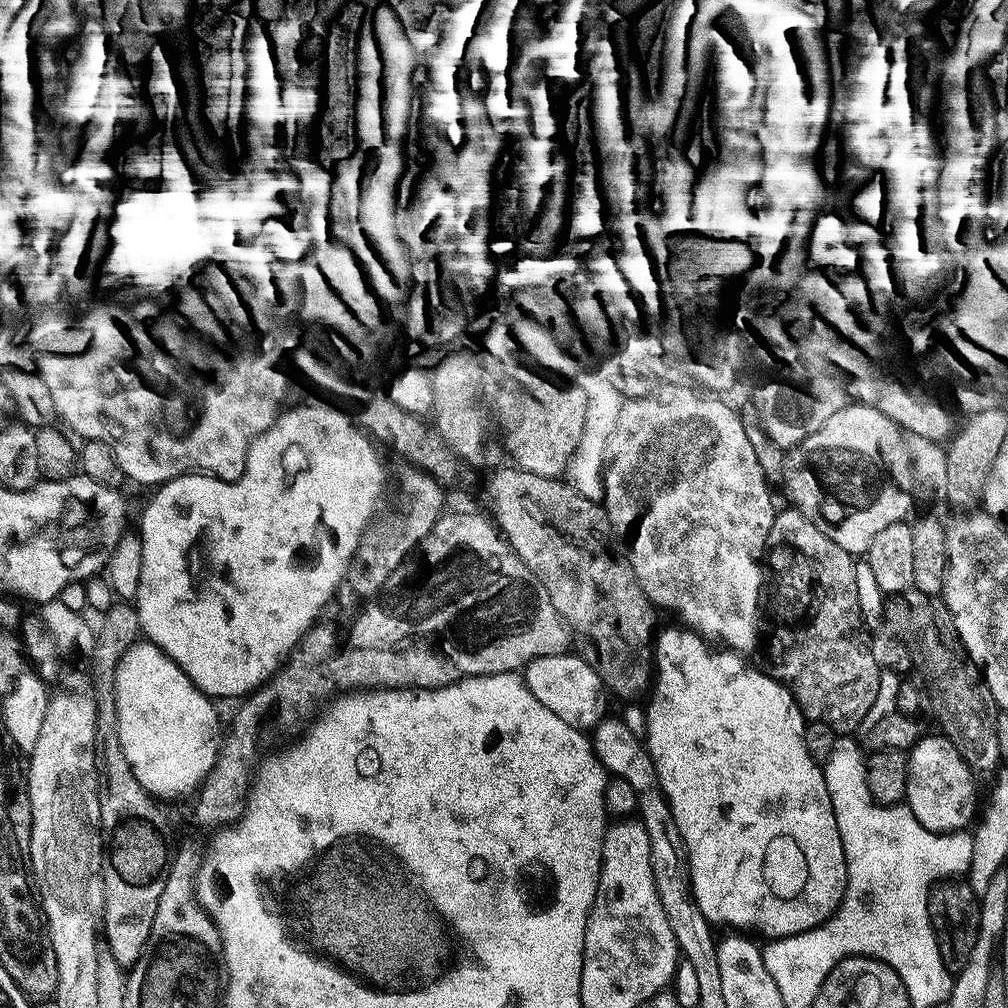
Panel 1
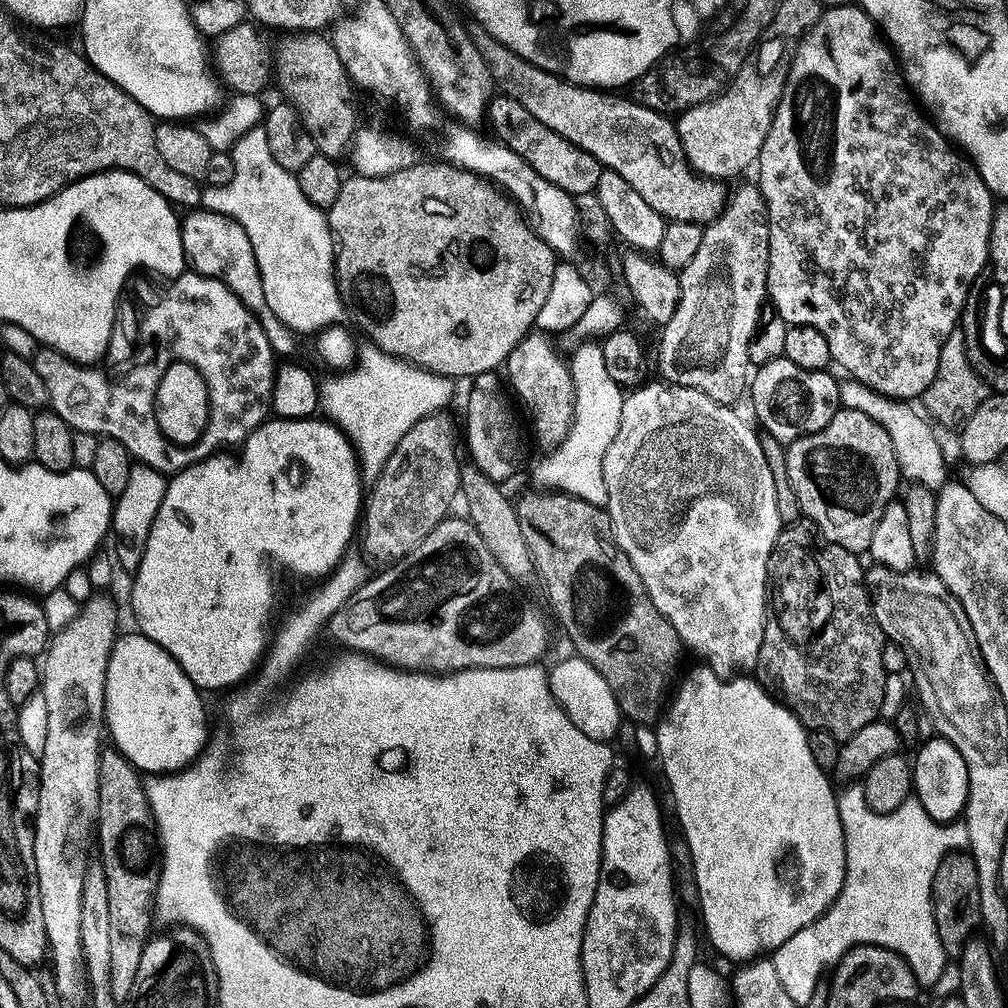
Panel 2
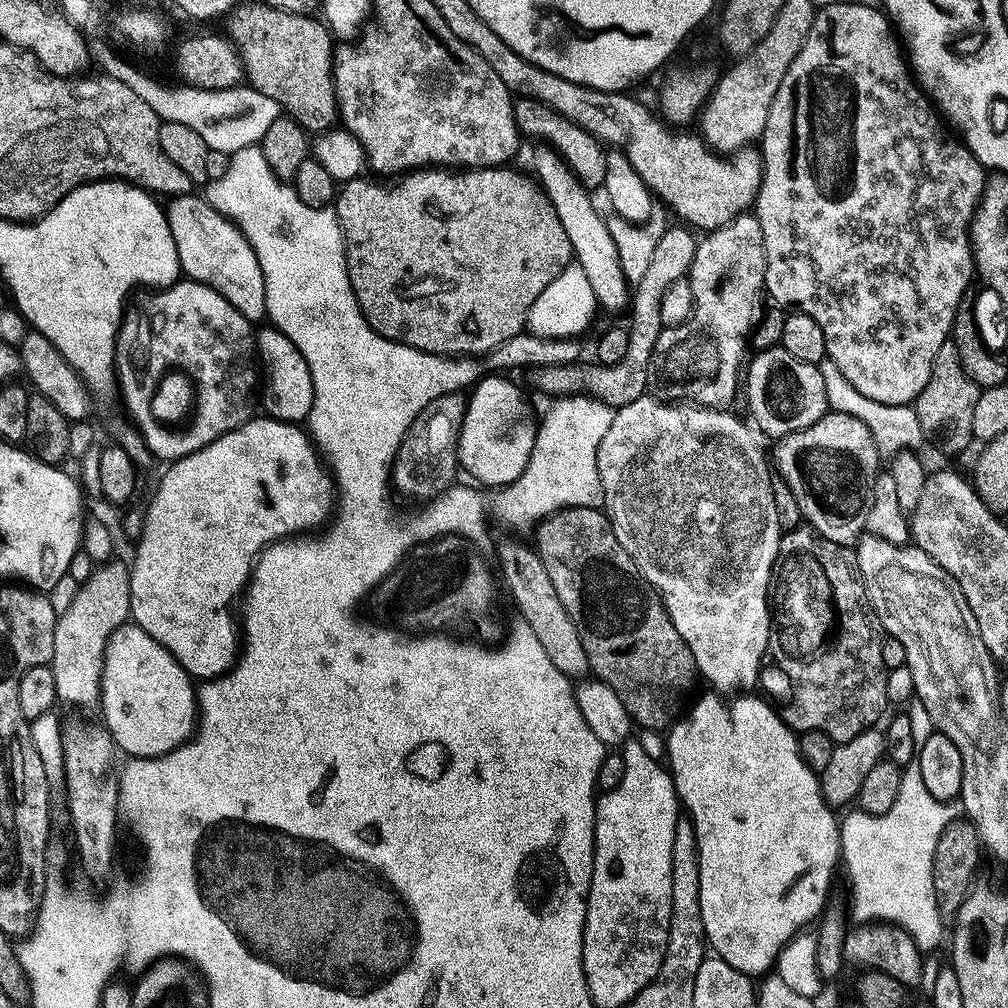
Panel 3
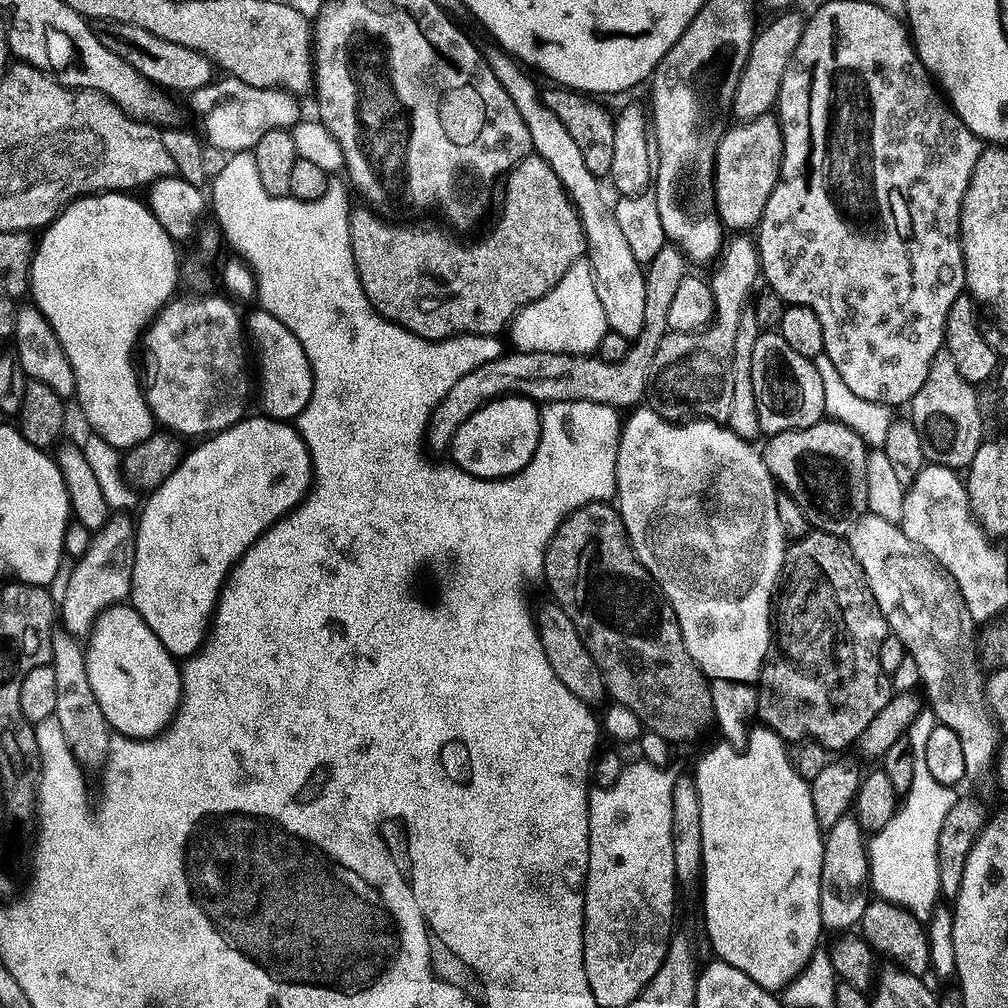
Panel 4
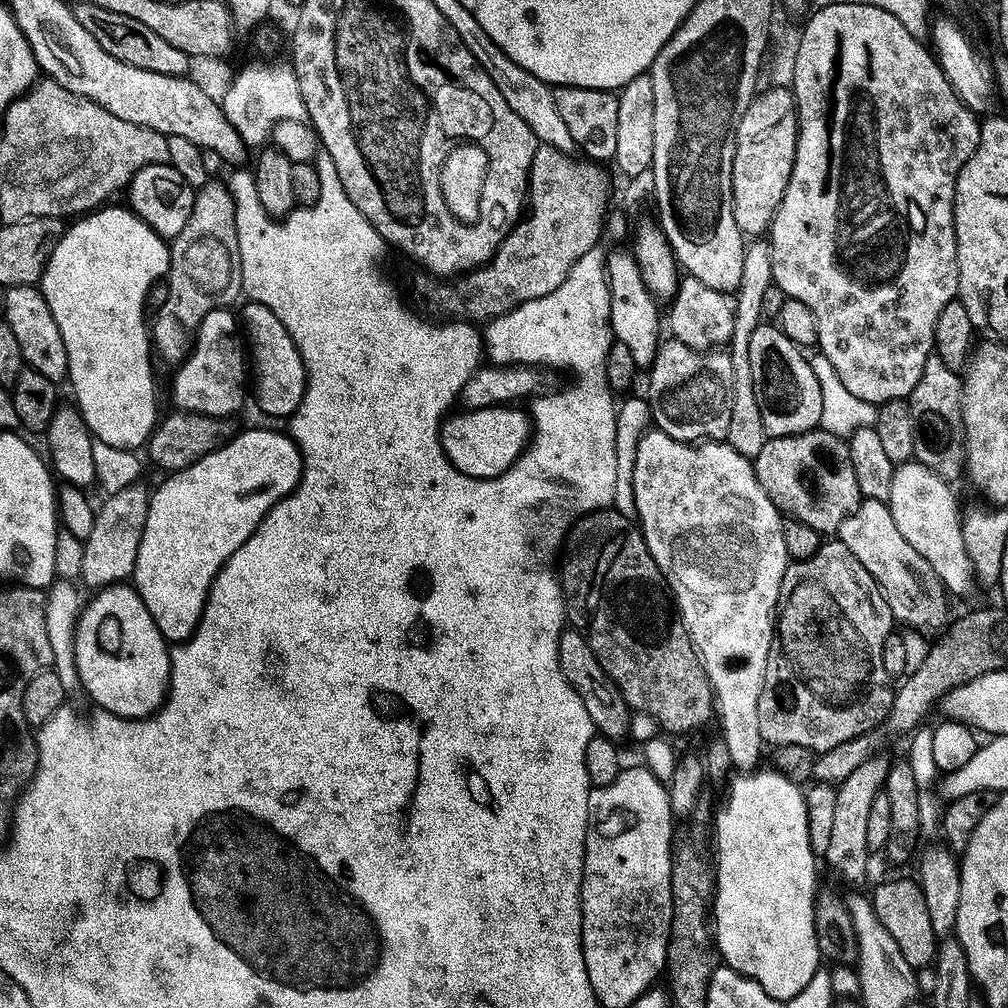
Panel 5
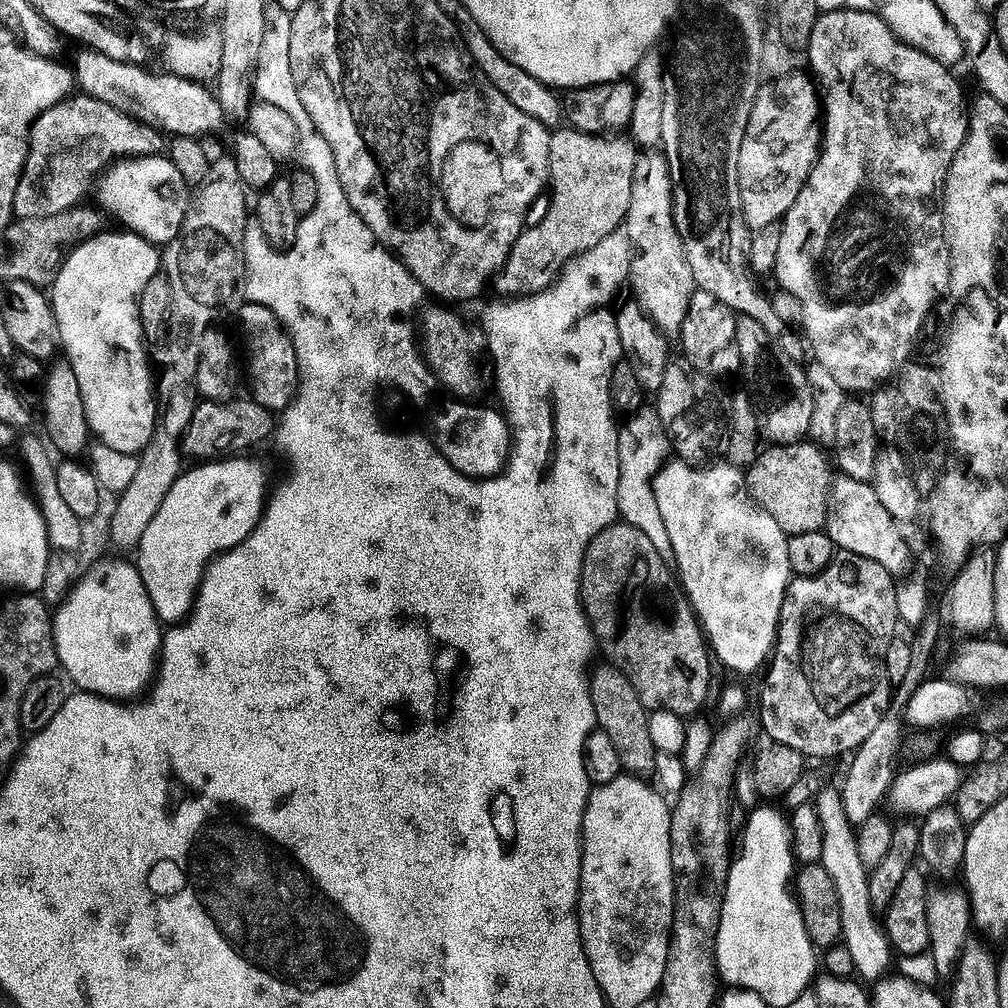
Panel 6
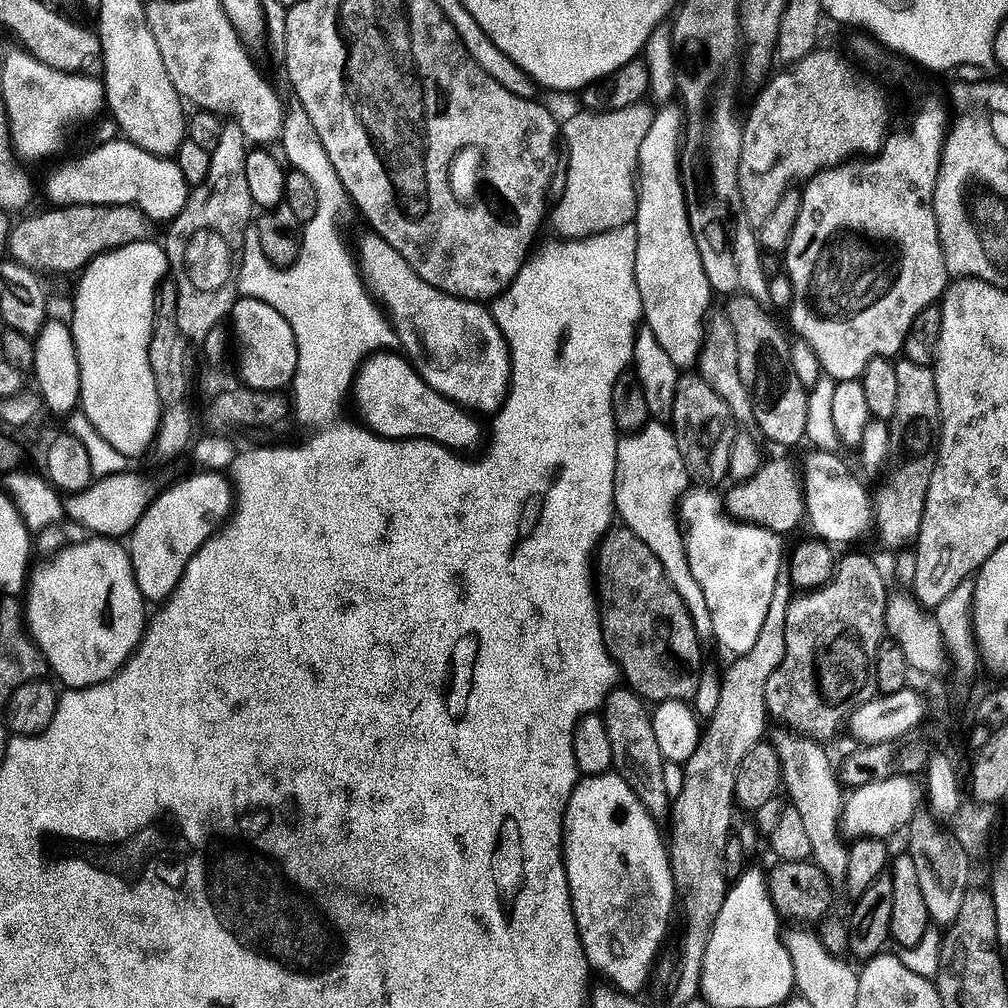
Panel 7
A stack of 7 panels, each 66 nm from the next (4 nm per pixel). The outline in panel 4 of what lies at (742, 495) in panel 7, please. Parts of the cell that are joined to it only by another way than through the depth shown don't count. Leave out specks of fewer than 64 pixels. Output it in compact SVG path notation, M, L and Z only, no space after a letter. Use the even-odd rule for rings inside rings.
M825 419L806 430L783 432L762 448L764 465L772 479L802 506L813 529L841 538L851 533L868 508L868 459L870 449L854 430Z

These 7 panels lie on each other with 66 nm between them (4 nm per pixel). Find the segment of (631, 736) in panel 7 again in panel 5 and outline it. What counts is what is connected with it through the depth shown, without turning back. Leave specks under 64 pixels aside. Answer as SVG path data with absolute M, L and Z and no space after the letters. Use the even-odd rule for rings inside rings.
M565 631L564 637L560 640L560 669L578 694L578 698L586 702L586 711L590 714L597 733L605 740L621 742L620 740L625 739L627 741L632 730L634 713L629 708L622 690L618 690L614 678L610 678L610 674L606 674L606 670L598 662L583 631Z

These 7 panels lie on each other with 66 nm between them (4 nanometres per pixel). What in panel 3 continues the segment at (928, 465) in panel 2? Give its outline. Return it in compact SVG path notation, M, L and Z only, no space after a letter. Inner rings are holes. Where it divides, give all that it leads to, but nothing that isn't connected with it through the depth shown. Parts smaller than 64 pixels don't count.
M831 358L819 365L819 370L826 382L829 409L842 414L850 414L850 418L858 418L858 422L862 422L862 426L866 426L866 430L870 430L870 434L874 434L876 445L885 457L895 458L909 450L916 450L920 443L925 443L926 437L918 422L915 407L886 406L882 402L874 402L874 398L866 398L866 394L854 390L850 378L846 378L846 374L842 374L842 370Z

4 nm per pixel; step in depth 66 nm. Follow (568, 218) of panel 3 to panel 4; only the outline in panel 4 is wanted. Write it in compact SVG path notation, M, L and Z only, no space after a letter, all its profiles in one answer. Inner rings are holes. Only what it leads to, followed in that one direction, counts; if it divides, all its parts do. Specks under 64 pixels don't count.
M588 174L571 183L568 194L580 217L581 228L587 236L586 256L595 274L598 298L607 314L608 327L627 340L635 341L642 334L646 320L647 273L632 254L615 211L607 206L598 184L599 179Z

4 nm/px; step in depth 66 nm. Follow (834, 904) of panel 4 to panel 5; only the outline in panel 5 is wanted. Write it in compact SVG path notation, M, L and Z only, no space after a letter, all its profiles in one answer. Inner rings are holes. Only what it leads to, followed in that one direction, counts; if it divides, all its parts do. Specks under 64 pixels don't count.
M884 754L872 756L862 766L858 766L850 778L837 789L836 804L830 814L830 819L834 822L833 833L830 850L827 851L825 859L831 868L850 884L860 886L868 878L868 868L870 858L872 858L871 848L867 841L871 807L874 806L874 799L885 789L891 765L891 759L888 760Z

